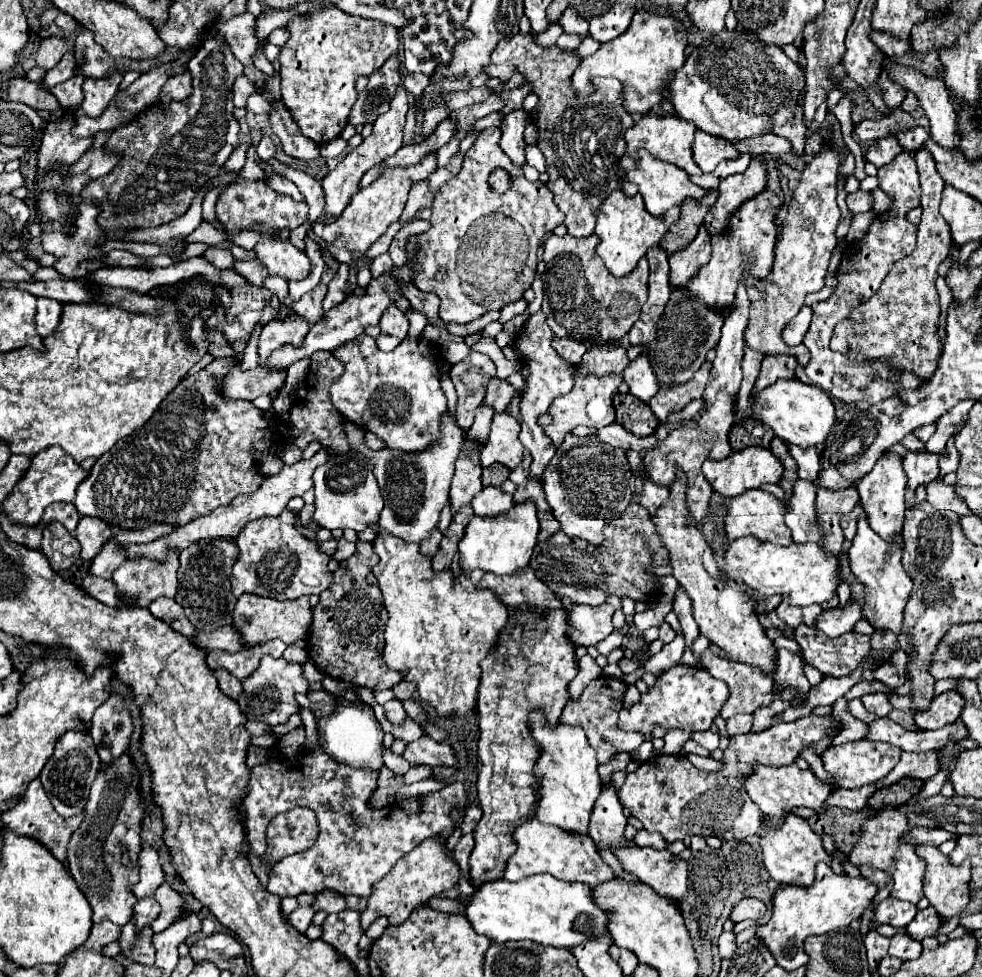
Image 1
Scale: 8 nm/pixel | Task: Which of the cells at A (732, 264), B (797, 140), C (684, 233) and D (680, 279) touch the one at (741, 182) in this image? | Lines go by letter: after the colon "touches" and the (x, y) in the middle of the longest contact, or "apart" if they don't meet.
A: touches (736, 210)
B: apart
C: touches (706, 214)
D: touches (707, 229)

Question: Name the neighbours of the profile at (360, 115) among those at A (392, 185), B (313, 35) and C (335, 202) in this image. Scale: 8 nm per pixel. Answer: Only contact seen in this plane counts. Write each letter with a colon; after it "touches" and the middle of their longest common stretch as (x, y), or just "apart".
A: apart
B: touches (383, 64)
C: touches (388, 103)

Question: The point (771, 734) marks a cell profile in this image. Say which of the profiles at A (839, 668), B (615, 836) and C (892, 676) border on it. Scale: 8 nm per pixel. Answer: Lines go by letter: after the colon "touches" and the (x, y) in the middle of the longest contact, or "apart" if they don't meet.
A: apart
B: touches (619, 799)
C: apart

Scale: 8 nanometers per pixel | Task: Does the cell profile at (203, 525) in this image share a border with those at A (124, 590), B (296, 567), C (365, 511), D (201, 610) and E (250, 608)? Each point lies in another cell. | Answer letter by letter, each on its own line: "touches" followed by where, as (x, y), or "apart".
A: touches (150, 558)
B: touches (258, 518)
C: touches (317, 467)
D: touches (207, 542)
E: apart

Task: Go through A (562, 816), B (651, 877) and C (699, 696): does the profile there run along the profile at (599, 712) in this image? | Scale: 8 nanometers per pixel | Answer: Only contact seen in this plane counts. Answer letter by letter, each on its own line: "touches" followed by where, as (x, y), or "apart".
A: touches (585, 736)
B: apart
C: touches (628, 730)

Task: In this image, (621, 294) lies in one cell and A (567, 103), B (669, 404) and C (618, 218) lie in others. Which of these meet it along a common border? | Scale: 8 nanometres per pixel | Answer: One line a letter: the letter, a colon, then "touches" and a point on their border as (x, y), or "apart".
A: touches (579, 237)
B: apart
C: touches (606, 266)

